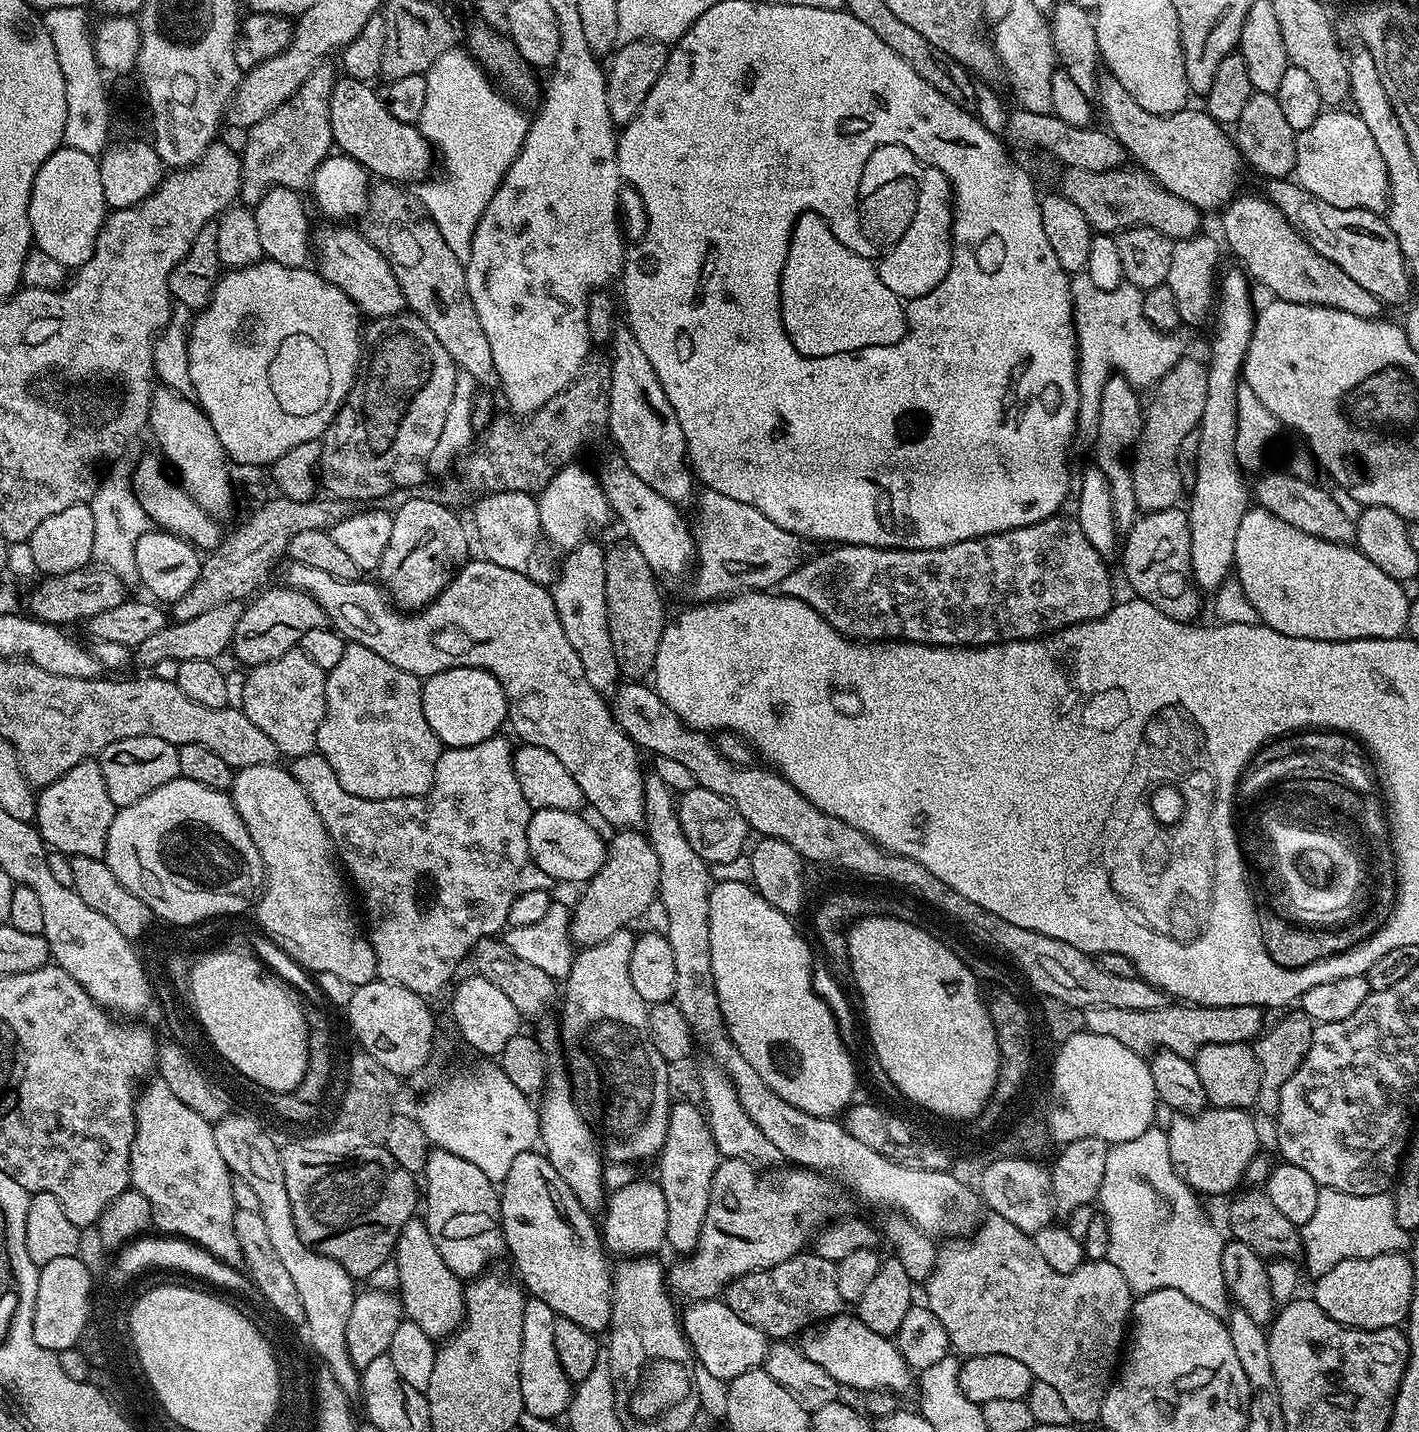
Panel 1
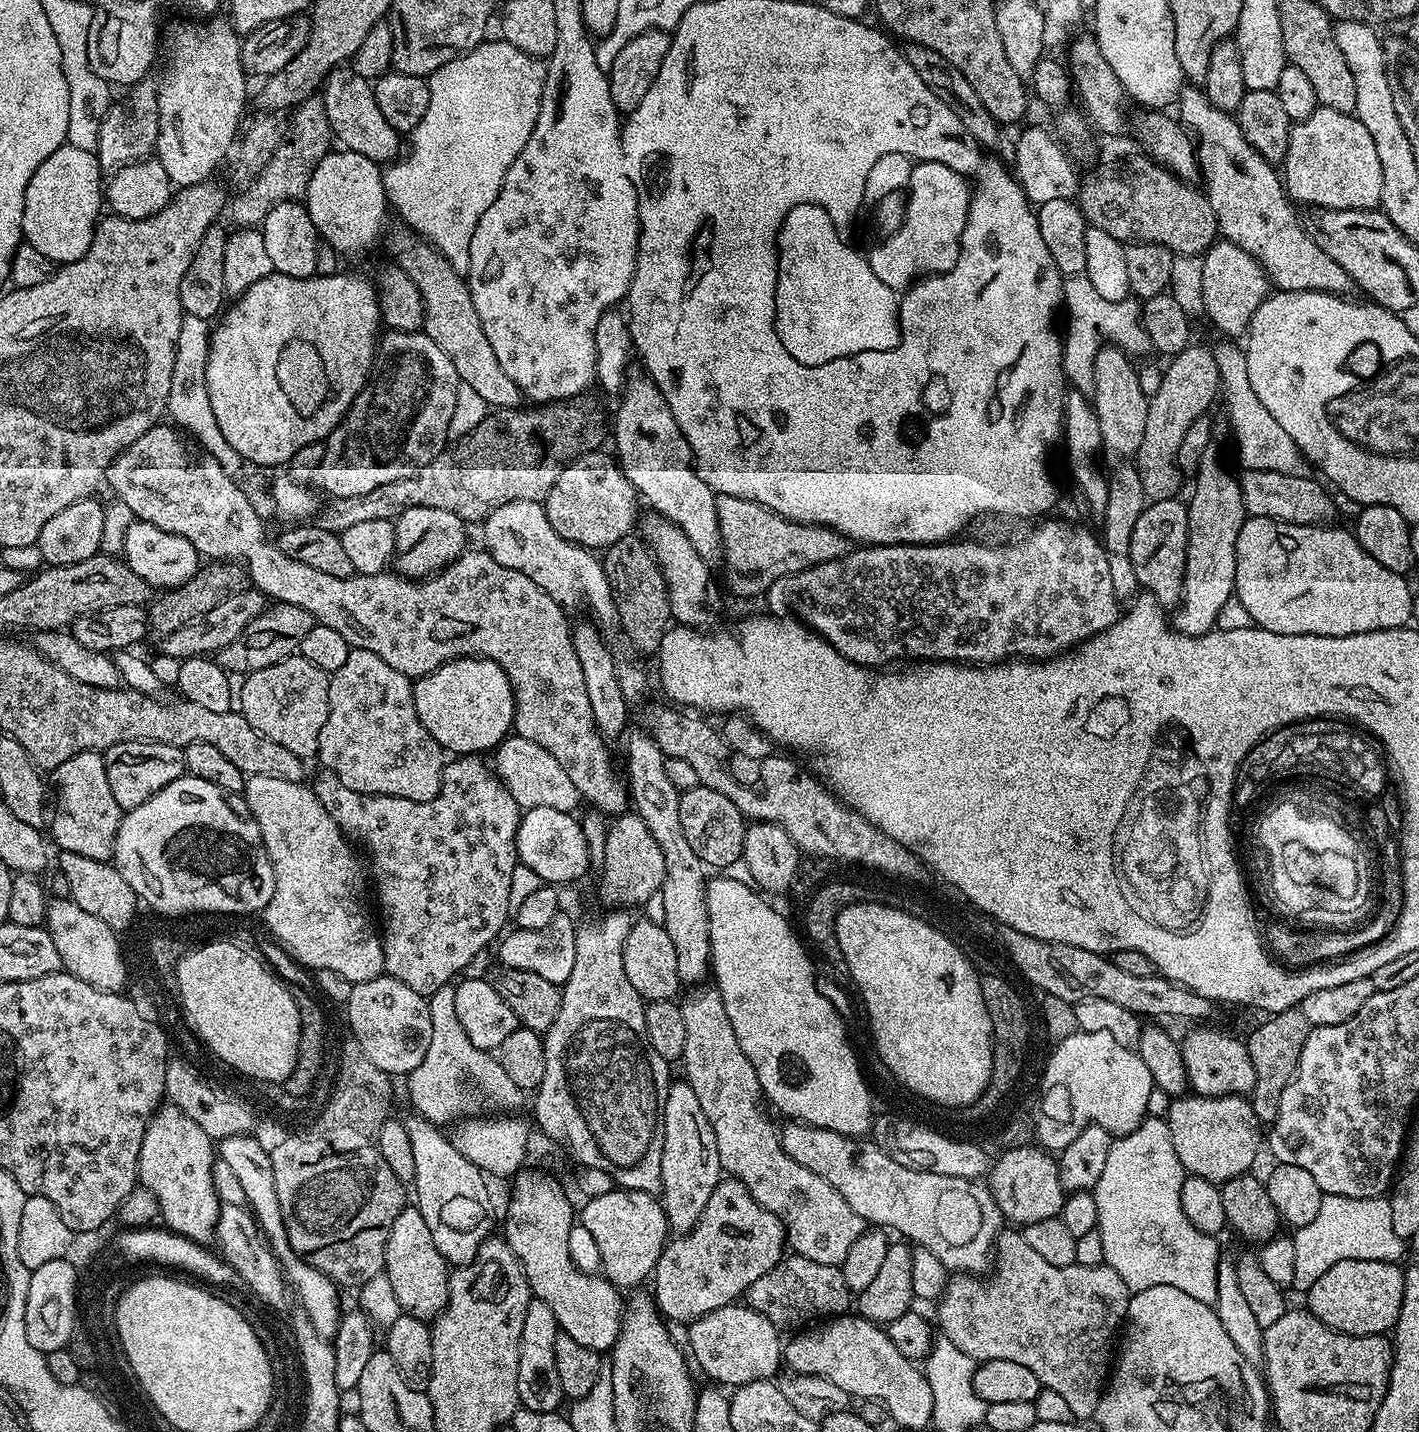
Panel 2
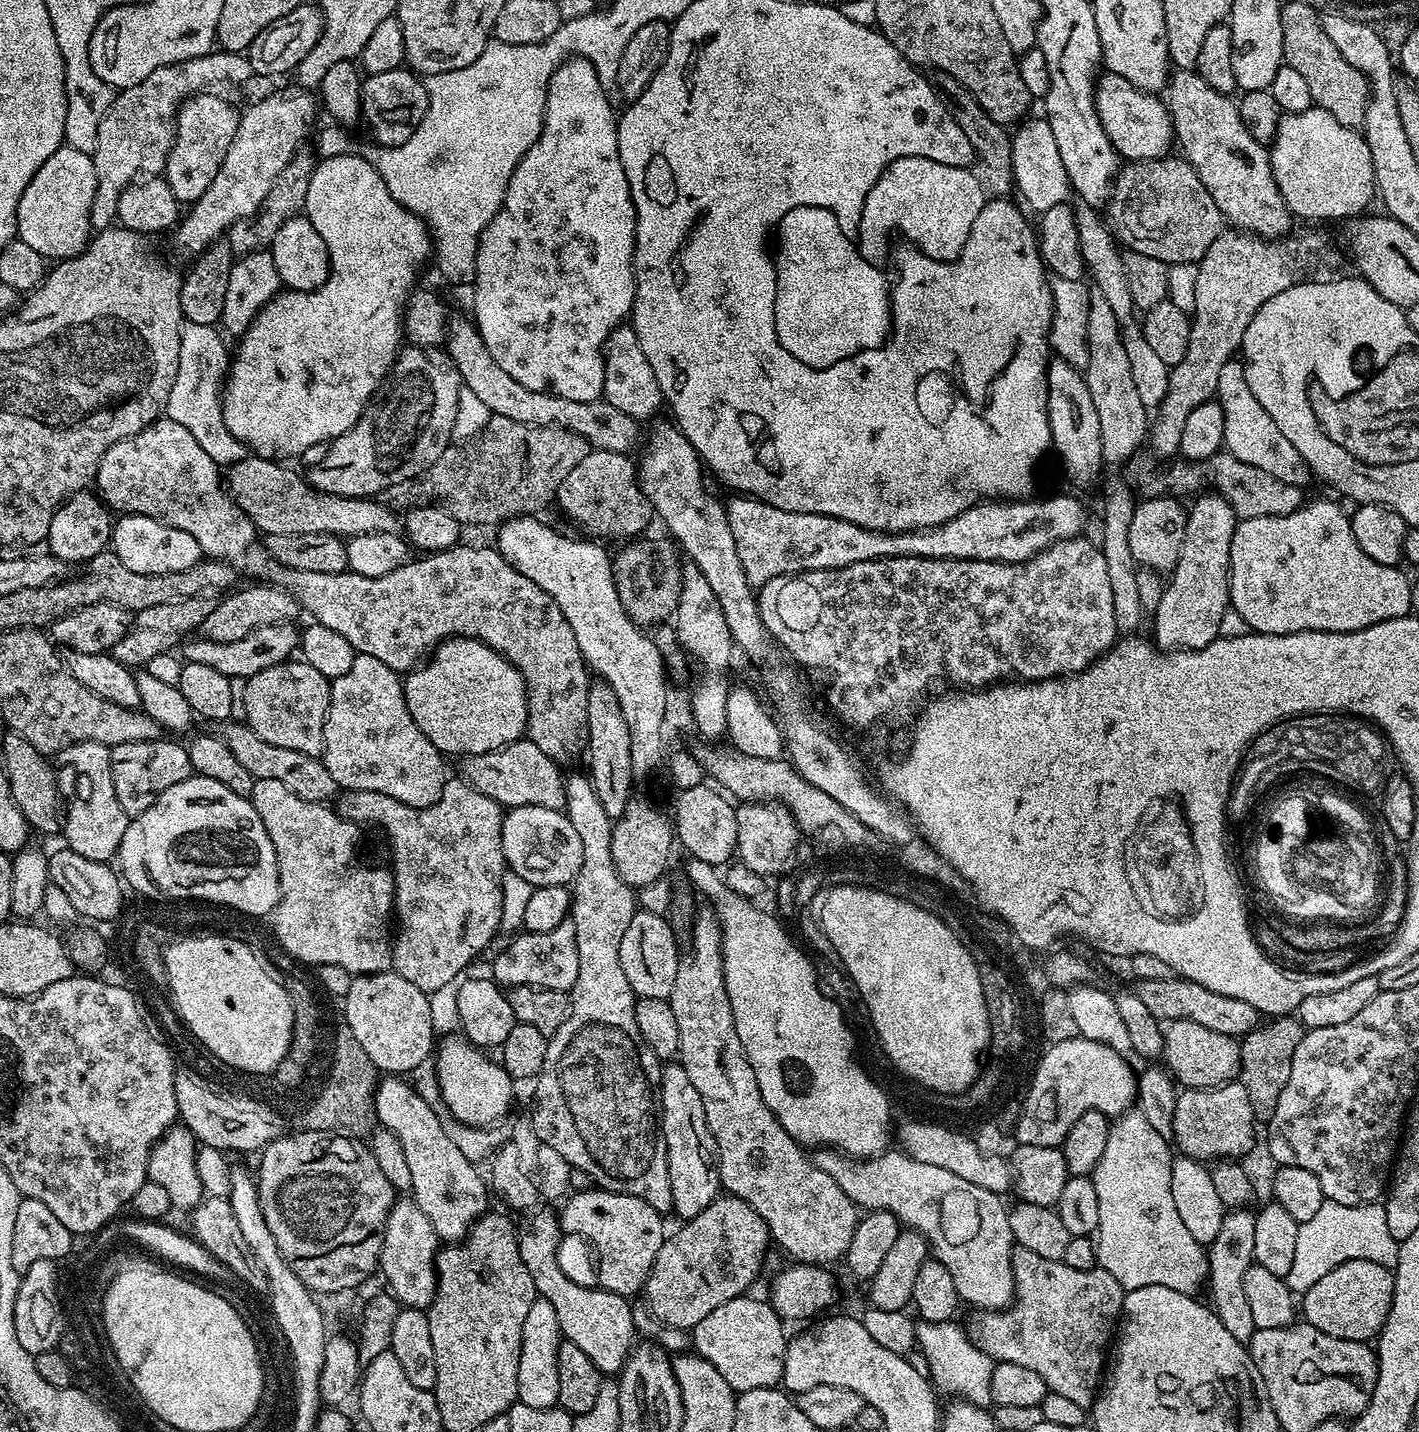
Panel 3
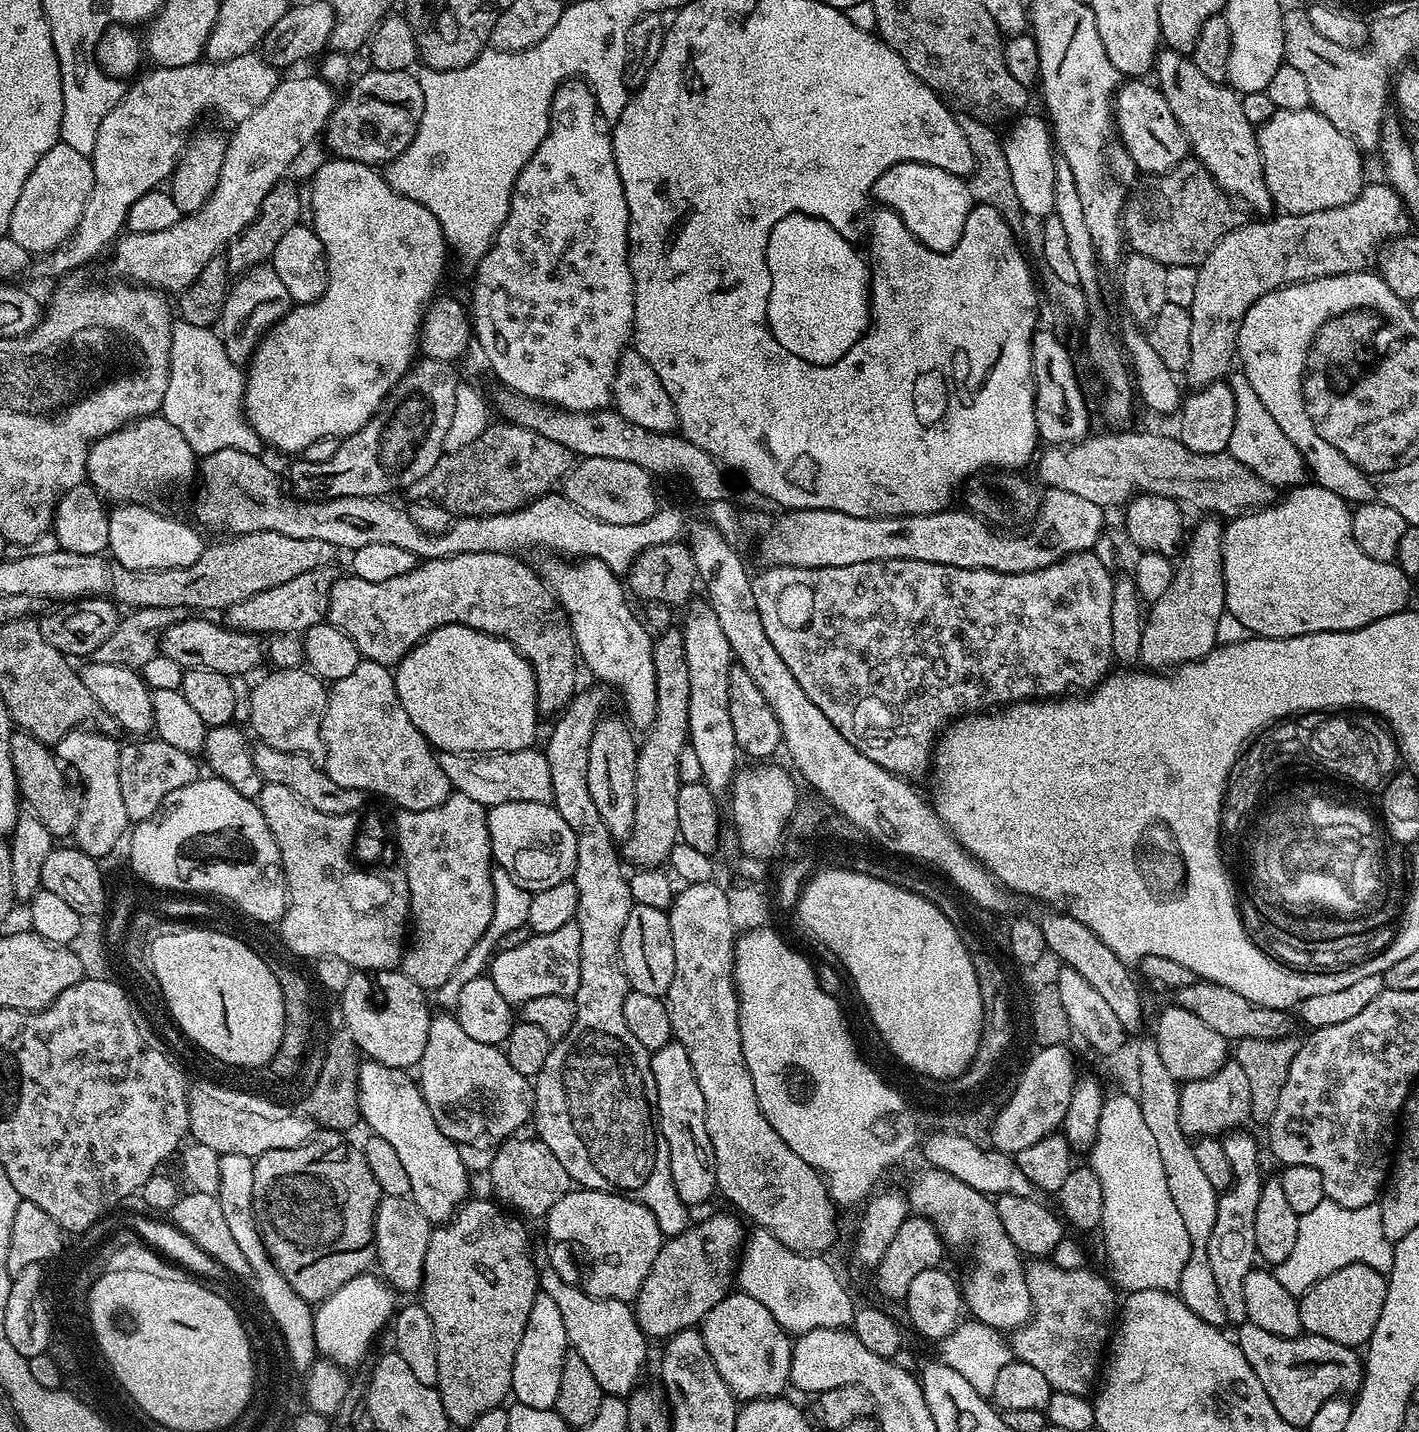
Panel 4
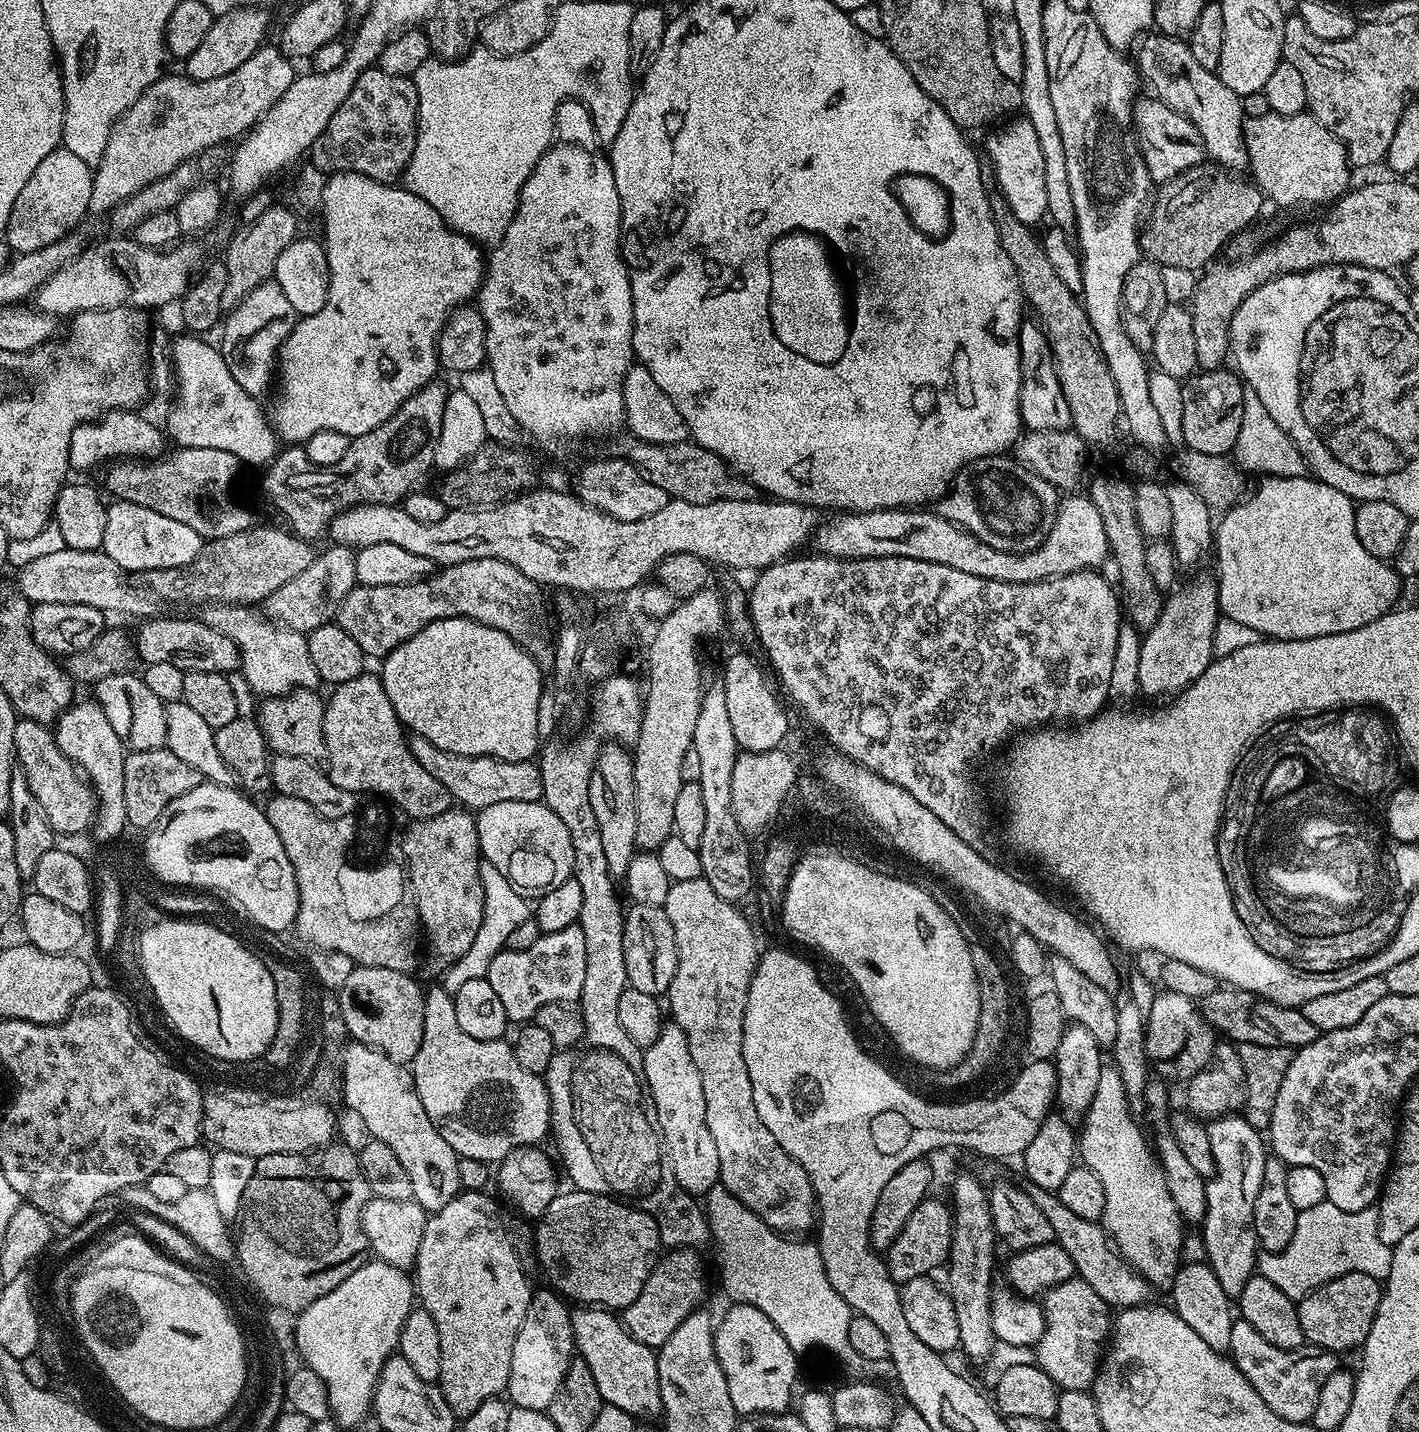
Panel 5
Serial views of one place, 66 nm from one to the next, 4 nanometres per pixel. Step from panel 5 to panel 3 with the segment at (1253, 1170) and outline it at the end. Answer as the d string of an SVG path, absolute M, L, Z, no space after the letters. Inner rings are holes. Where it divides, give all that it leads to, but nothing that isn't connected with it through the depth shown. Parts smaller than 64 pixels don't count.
M1247 1207L1228 1210L1224 1213L1222 1228L1212 1244L1207 1245L1208 1275L1206 1277L1206 1289L1212 1295L1210 1307L1218 1314L1222 1326L1234 1334L1234 1338L1247 1342L1255 1334L1257 1327L1254 1322L1254 1313L1246 1299L1246 1293L1242 1287L1242 1278L1248 1267L1254 1263L1254 1222L1256 1212Z

